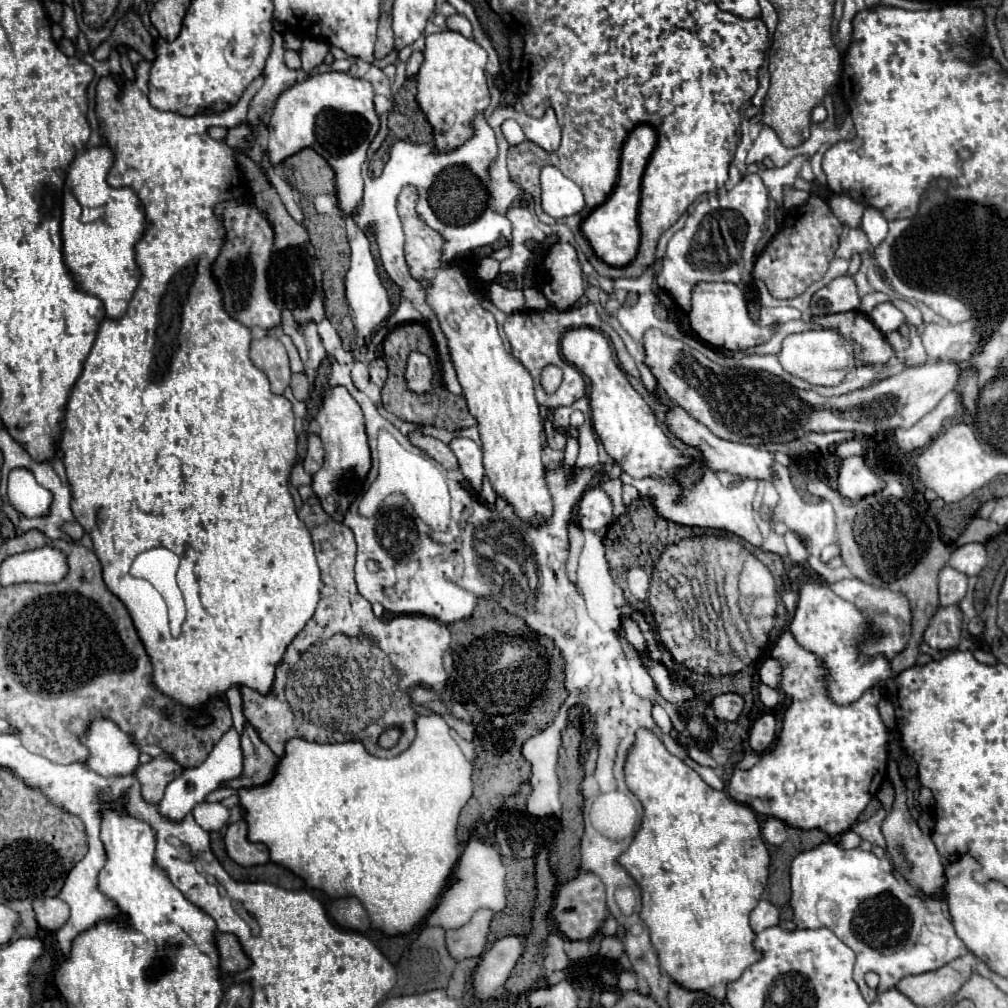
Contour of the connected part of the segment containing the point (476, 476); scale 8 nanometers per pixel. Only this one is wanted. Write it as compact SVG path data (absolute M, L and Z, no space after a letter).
M452 439L450 449L456 453L460 461L460 471L470 481L470 485L480 491L482 477L484 477L484 465L482 465L482 451L472 439Z

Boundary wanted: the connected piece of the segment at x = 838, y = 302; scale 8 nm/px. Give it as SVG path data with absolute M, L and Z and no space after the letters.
M850 267L848 275L838 277L832 283L828 283L826 287L822 287L820 291L816 291L812 297L812 303L810 303L812 315L822 317L822 315L830 315L830 313L846 313L846 311L858 309L860 297L856 291L854 273L856 273L856 267Z

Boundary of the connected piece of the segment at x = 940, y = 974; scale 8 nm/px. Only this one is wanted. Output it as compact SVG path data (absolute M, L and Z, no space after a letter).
M966 953L936 971L906 975L896 987L918 1007L932 1007L944 997L954 995L972 977L976 965L978 959L972 953Z

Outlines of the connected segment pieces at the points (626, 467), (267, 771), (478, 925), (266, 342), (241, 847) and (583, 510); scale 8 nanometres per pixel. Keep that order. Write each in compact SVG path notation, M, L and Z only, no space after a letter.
M590 327L566 331L562 339L562 353L586 377L590 377L592 381L590 409L592 409L594 431L600 437L606 453L622 467L622 471L626 471L630 477L648 477L648 475L668 477L674 475L676 469L690 465L692 459L682 457L680 451L670 445L668 435L656 423L652 409L630 385L624 371L616 365L610 341L600 331Z
M244 723L240 743L244 751L244 771L238 779L228 781L226 787L240 789L240 787L254 787L266 783L274 773L278 757L260 741L258 733L250 723Z
M480 909L478 913L474 913L474 917L464 927L446 931L446 945L448 945L450 955L456 961L482 955L486 947L484 937L488 937L492 917L494 917L494 911Z
M274 335L254 339L250 347L250 359L258 369L262 369L268 375L272 393L282 395L284 389L290 385L292 373L286 349L280 343L280 339Z
M240 819L236 823L230 823L224 835L226 853L232 861L238 865L250 867L250 865L262 865L268 861L268 849L262 843L250 843L246 839L246 821Z
M602 487L588 489L578 505L582 529L602 529L612 523L612 501Z

